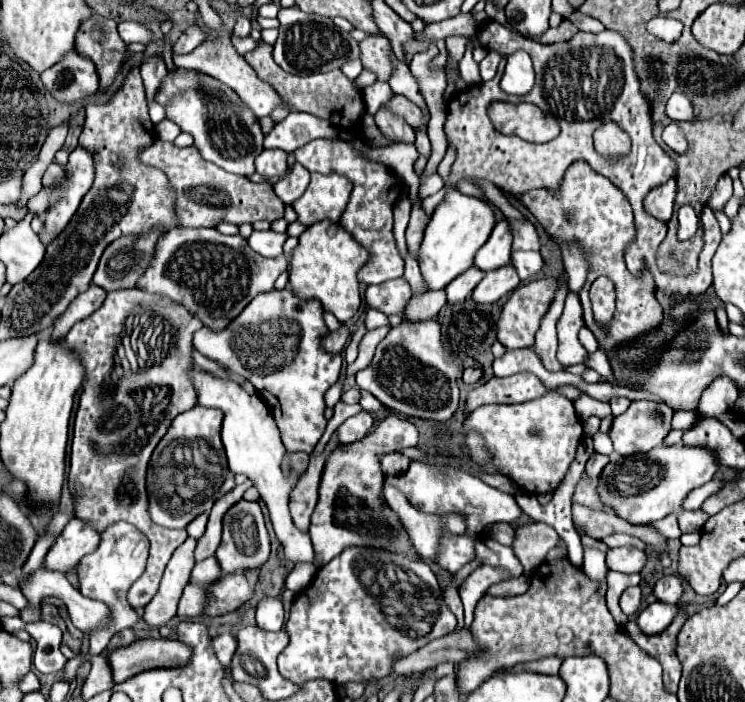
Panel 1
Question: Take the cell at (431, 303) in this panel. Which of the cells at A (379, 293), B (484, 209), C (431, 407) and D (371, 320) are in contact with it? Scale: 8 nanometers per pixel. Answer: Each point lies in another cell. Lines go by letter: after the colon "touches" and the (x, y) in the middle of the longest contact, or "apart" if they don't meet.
A: touches (407, 308)
B: touches (435, 289)
C: touches (418, 320)
D: apart

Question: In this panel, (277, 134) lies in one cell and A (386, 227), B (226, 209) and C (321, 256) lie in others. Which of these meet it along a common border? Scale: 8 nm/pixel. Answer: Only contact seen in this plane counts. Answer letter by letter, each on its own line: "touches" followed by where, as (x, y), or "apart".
A: touches (311, 141)
B: apart
C: apart

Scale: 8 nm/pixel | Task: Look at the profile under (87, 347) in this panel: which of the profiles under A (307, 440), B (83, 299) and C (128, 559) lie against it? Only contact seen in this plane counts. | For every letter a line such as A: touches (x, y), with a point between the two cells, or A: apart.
A: touches (194, 334)
B: touches (86, 317)
C: touches (147, 555)

